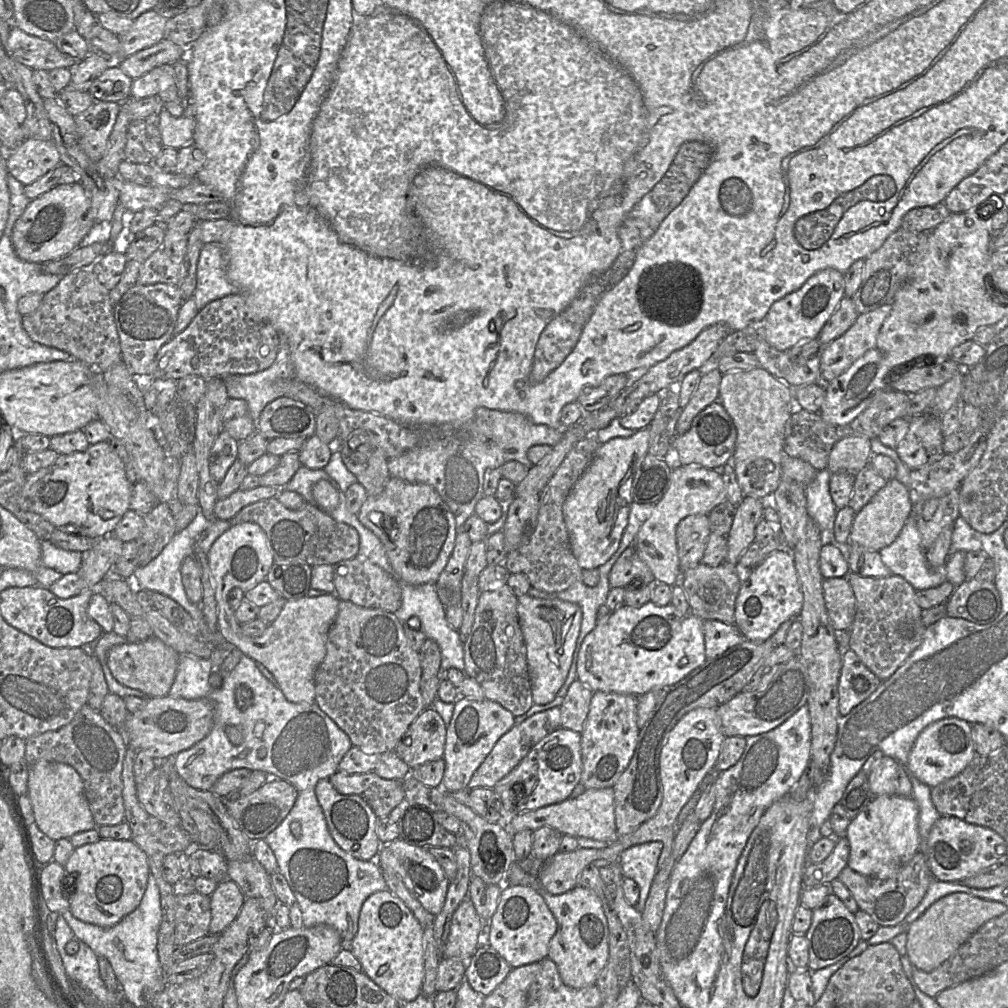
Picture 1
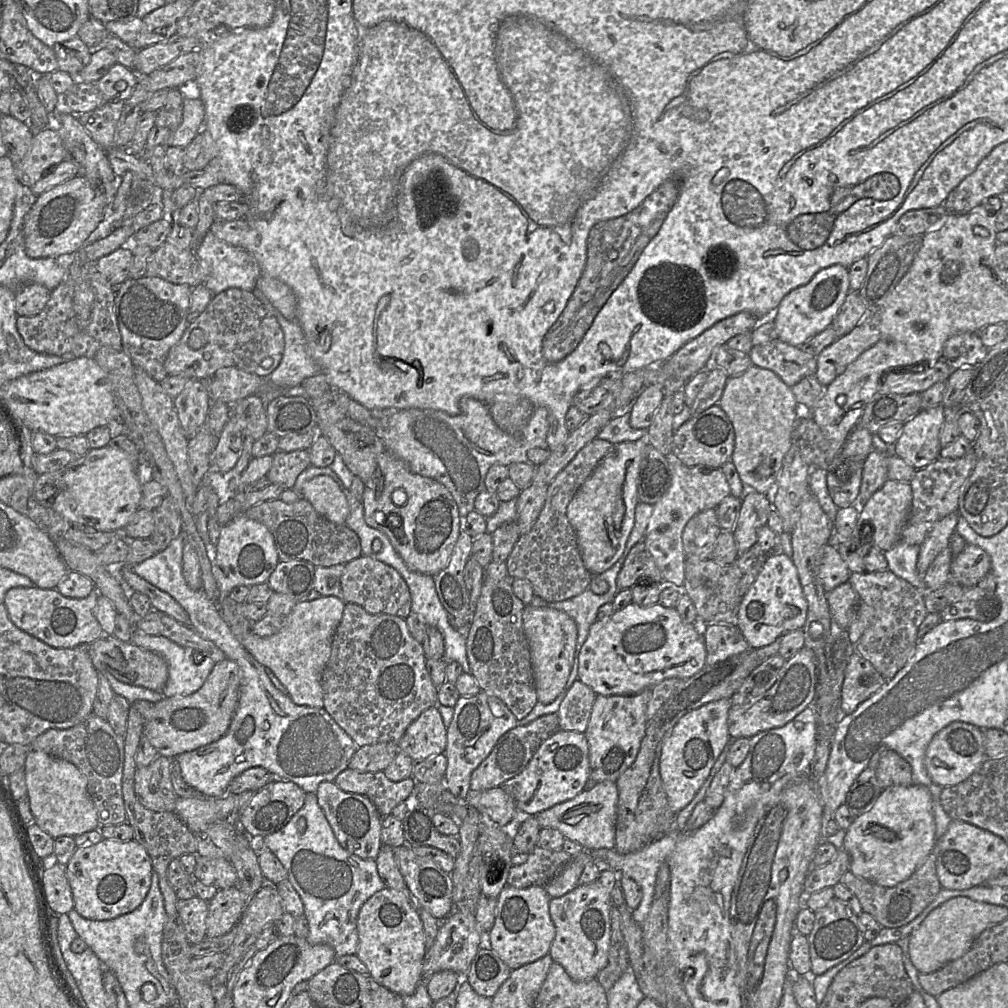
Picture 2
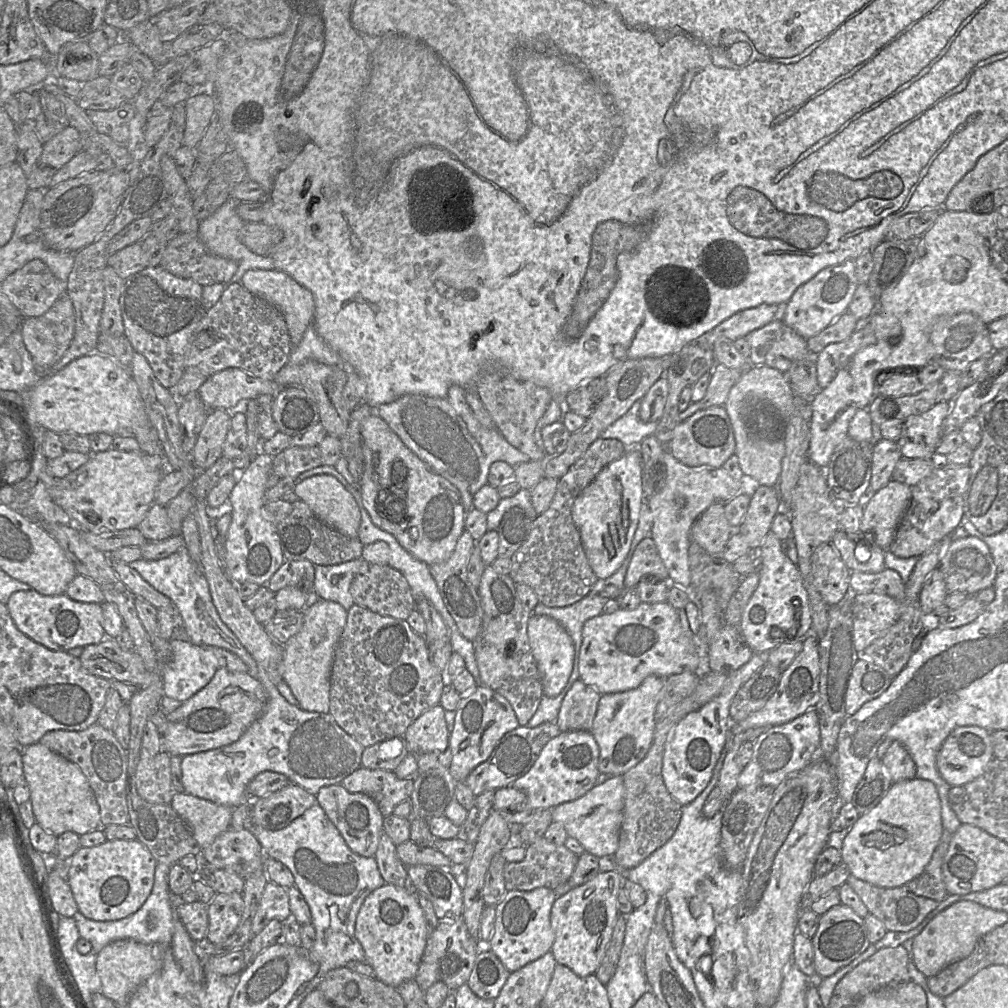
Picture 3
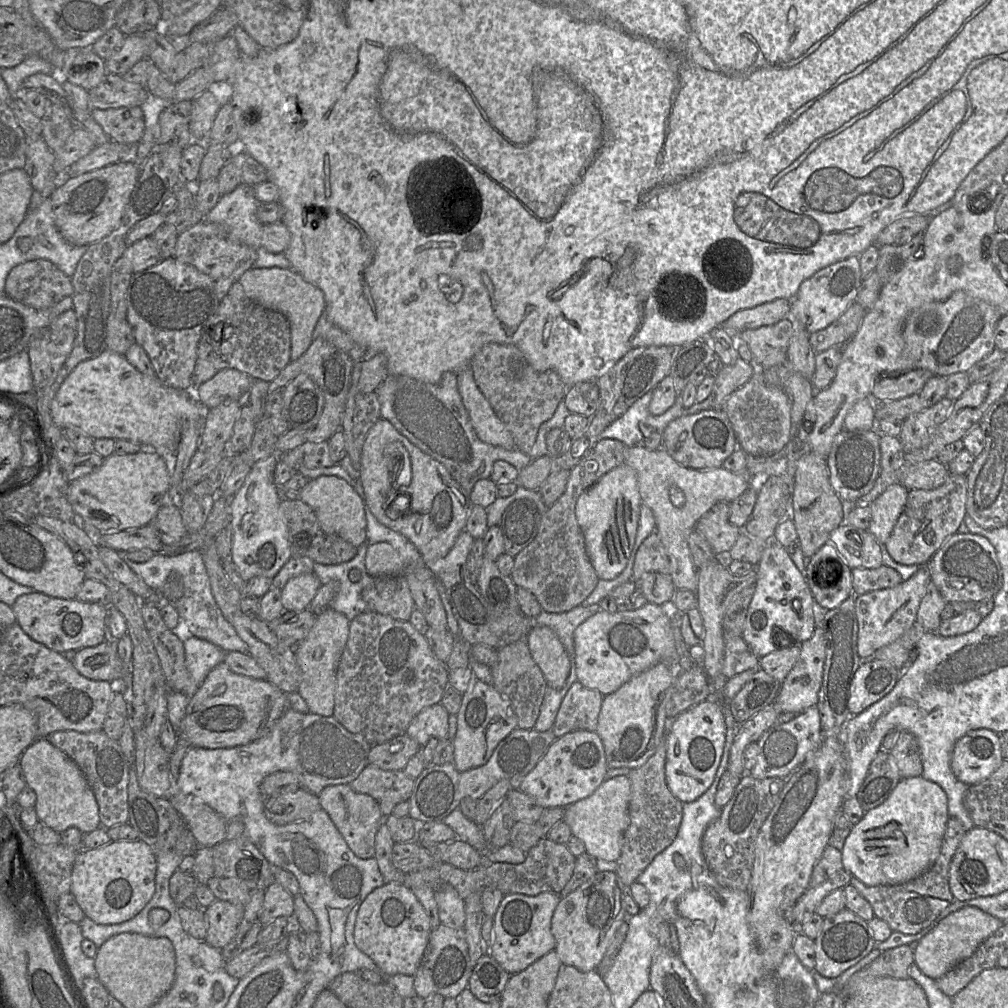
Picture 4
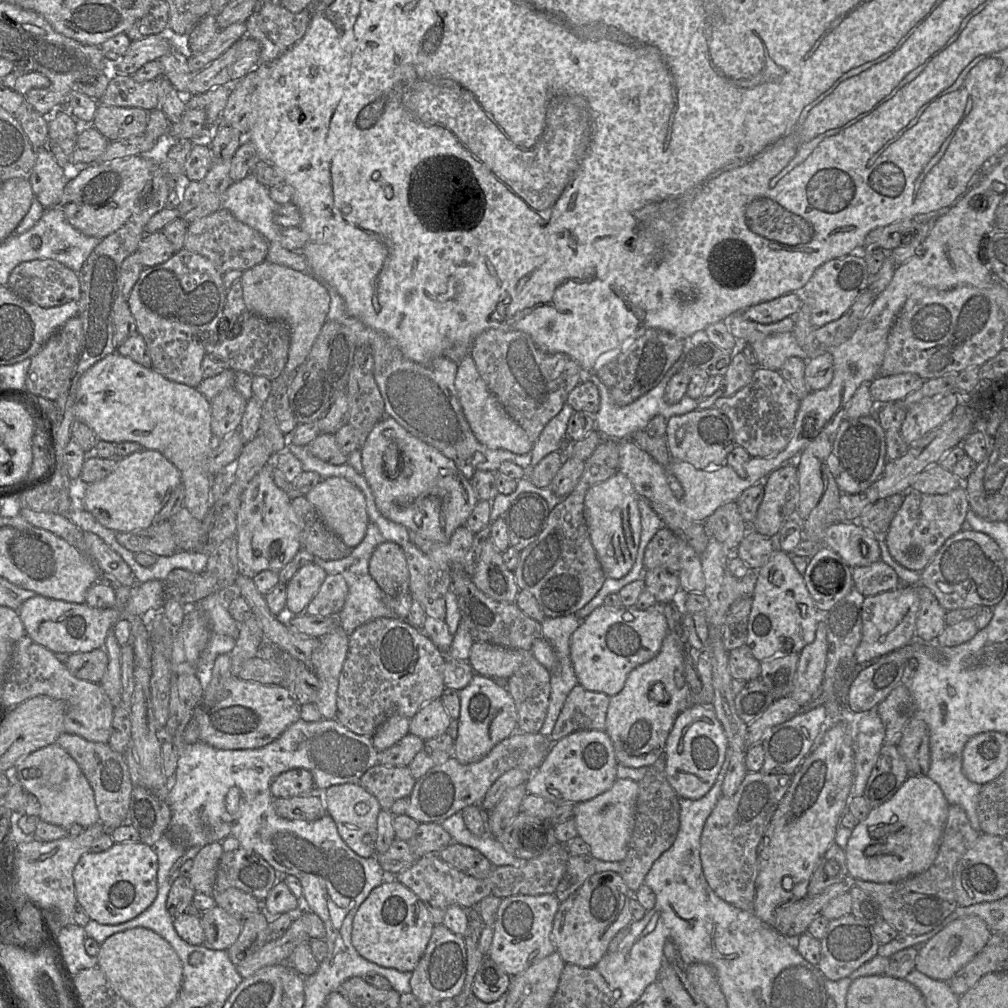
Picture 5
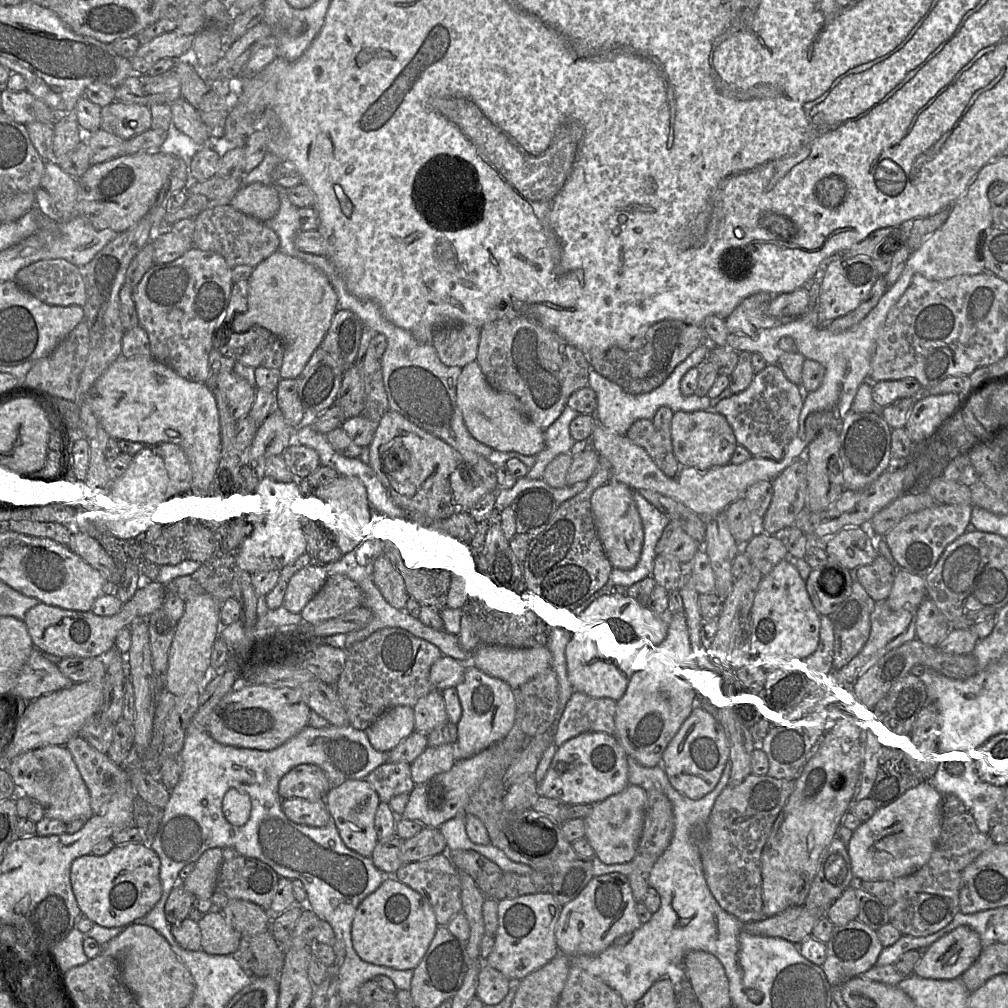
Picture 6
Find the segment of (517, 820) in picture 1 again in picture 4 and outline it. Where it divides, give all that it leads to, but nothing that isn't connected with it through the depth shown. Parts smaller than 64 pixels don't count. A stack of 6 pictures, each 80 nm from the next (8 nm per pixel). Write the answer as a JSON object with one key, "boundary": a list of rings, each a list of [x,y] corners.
{"boundary":[[[619,775],[604,780],[590,796],[565,807],[563,821],[570,827],[572,835],[584,843],[586,853],[596,859],[617,861],[621,854],[624,832],[629,826],[630,794],[628,776]]]}

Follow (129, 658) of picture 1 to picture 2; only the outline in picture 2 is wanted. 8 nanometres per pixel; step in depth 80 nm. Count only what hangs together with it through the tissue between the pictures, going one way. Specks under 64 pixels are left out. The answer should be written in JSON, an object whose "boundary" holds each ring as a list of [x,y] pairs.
{"boundary":[[[114,636],[97,639],[90,643],[88,654],[98,672],[109,672],[125,684],[161,692],[167,683],[168,667],[164,658],[131,642],[121,641]]]}

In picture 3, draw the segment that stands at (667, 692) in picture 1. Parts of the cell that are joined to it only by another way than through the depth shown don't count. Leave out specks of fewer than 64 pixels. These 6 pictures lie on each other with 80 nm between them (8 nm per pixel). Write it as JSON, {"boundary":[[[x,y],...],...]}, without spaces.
{"boundary":[[[710,671],[700,677],[694,691],[680,703],[671,707],[661,721],[657,721],[652,744],[644,759],[623,774],[625,796],[624,817],[619,834],[618,848],[613,857],[617,867],[629,870],[638,866],[654,851],[666,844],[675,833],[682,815],[680,805],[668,792],[662,777],[662,760],[670,731],[688,713],[700,709],[723,689],[727,673]]]}

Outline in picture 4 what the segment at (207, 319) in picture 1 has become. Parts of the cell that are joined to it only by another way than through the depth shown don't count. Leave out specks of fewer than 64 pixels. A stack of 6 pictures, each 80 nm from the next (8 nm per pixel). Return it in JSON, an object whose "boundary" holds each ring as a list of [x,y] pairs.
{"boundary":[[[239,281],[232,284],[221,300],[213,325],[209,331],[202,332],[197,357],[210,362],[218,371],[236,369],[253,379],[271,382],[291,361],[291,330],[287,318],[248,298]]]}

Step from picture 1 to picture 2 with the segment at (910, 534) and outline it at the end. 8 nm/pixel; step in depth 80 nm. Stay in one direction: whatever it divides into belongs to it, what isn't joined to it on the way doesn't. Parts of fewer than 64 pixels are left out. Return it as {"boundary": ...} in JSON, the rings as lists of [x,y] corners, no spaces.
{"boundary":[[[900,541],[893,548],[885,551],[884,556],[888,563],[888,570],[917,589],[927,591],[923,575],[920,575],[917,570],[919,551],[920,546]]]}

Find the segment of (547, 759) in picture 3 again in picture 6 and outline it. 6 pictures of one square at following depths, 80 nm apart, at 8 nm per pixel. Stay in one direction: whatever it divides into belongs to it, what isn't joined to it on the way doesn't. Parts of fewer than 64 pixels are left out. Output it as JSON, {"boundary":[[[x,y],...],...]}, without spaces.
{"boundary":[[[585,732],[557,747],[551,764],[541,782],[537,785],[539,796],[556,798],[566,804],[595,804],[622,791],[628,782],[628,755],[614,734],[606,732]]]}

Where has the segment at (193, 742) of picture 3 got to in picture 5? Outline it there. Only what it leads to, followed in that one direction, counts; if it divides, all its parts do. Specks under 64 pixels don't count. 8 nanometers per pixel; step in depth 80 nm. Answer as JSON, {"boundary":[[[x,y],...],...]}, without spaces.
{"boundary":[[[220,654],[211,668],[211,679],[200,703],[193,711],[199,726],[199,741],[219,749],[253,749],[276,740],[291,724],[299,720],[301,705],[282,685],[265,685],[232,675],[230,655]]]}

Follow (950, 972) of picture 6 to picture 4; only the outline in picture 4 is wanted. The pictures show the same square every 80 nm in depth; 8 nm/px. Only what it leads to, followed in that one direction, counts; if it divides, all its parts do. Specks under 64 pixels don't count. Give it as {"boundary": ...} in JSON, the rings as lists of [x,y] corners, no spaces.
{"boundary":[[[965,907],[950,913],[918,941],[914,964],[928,977],[937,980],[974,954],[978,947],[1002,925],[1002,921],[977,907]]]}

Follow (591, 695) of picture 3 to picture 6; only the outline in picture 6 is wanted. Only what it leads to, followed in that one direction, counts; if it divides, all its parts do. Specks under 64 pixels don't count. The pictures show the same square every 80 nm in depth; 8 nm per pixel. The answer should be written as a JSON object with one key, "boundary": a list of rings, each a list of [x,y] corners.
{"boundary":[[[573,690],[565,708],[555,723],[553,743],[559,747],[564,742],[585,732],[614,734],[616,703],[608,697],[592,697]]]}

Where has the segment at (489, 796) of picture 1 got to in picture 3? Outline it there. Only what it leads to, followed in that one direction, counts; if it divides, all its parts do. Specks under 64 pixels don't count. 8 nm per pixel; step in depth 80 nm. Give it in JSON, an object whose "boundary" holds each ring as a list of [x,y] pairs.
{"boundary":[[[511,786],[495,790],[493,809],[509,824],[521,825],[534,813],[526,794]]]}

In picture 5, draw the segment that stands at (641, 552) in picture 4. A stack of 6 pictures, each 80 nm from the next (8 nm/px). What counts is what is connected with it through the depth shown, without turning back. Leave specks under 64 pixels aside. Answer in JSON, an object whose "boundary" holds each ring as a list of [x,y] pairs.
{"boundary":[[[666,526],[662,527],[648,543],[643,564],[645,570],[657,567],[677,574],[679,565],[679,538]]]}

